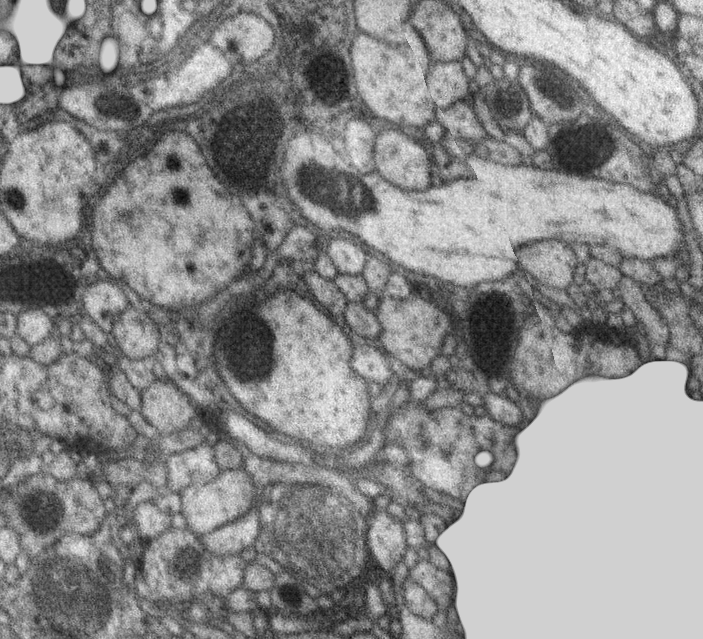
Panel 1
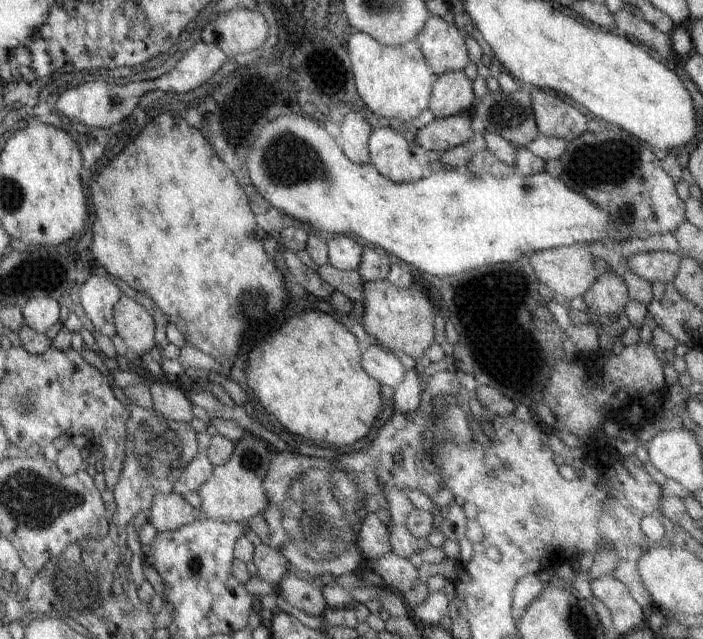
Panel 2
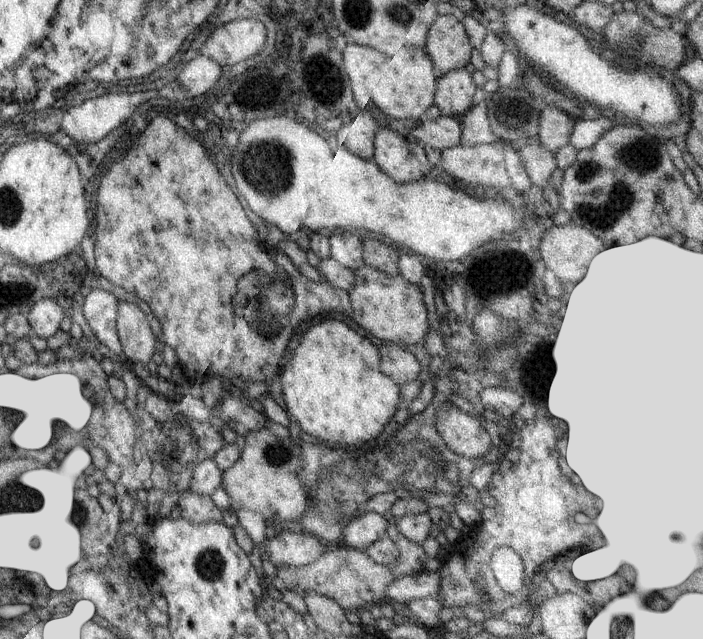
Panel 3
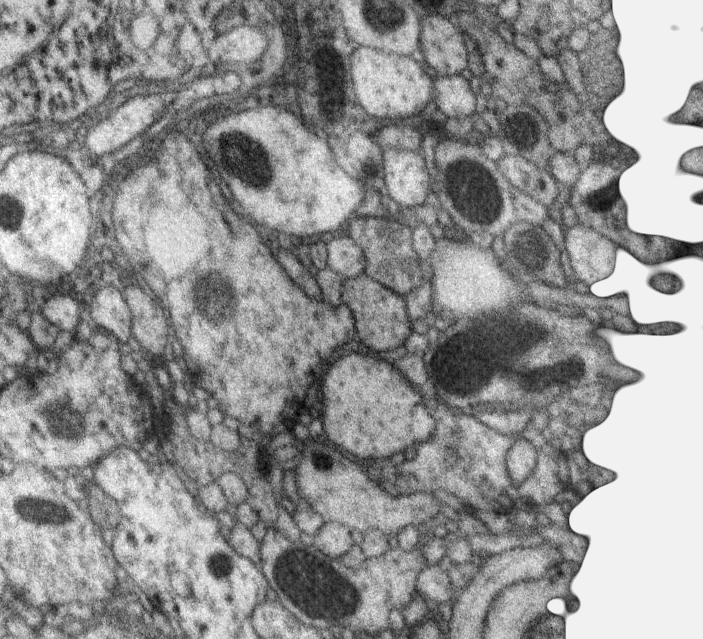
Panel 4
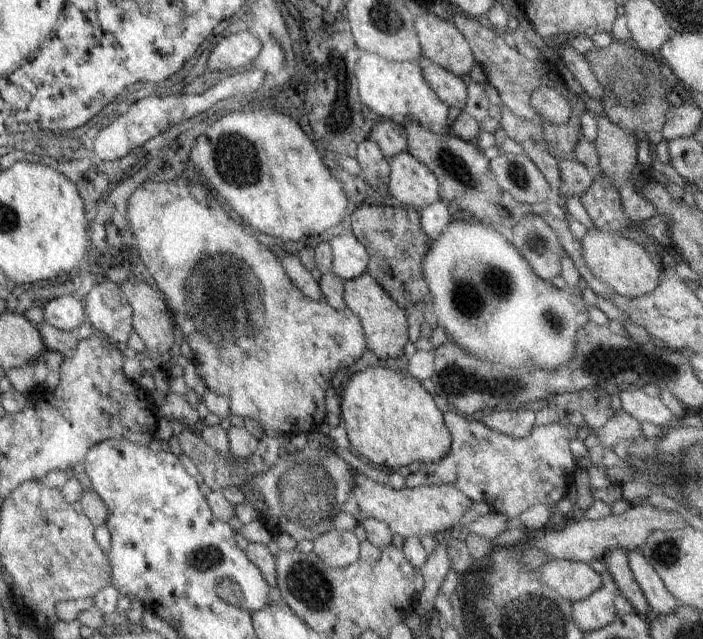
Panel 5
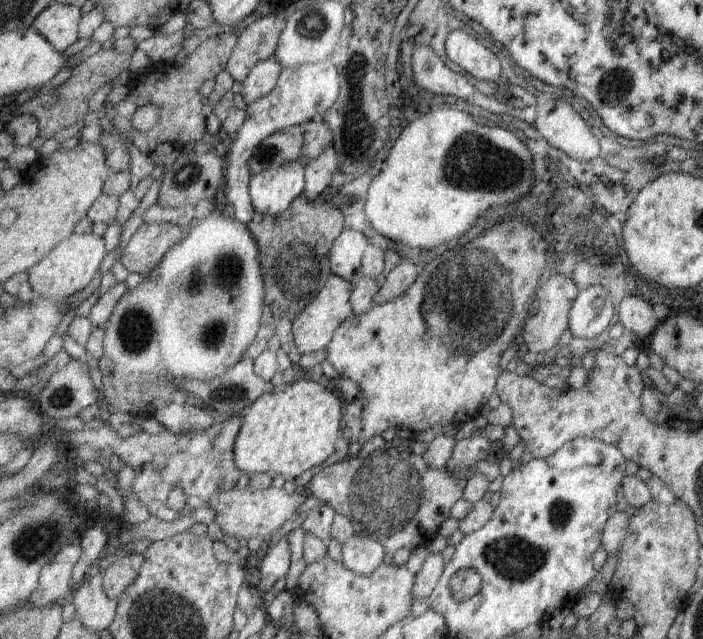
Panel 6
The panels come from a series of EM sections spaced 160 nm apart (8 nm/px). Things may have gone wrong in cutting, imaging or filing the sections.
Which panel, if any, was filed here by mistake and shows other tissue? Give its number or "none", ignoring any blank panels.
none

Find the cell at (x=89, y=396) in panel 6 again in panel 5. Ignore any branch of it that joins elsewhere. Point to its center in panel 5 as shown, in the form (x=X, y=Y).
(x=640, y=407)

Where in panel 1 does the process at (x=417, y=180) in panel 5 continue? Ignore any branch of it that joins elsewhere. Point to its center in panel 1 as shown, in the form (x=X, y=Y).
(x=400, y=160)

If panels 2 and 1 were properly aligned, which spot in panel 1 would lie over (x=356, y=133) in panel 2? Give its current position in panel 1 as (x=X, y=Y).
(x=362, y=143)

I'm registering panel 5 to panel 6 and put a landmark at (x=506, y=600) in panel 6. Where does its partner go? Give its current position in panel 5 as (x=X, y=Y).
(x=196, y=600)

